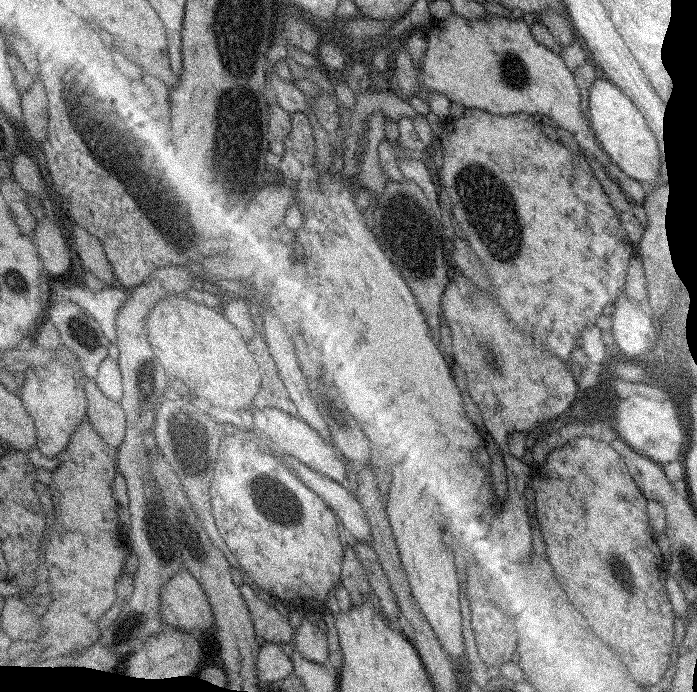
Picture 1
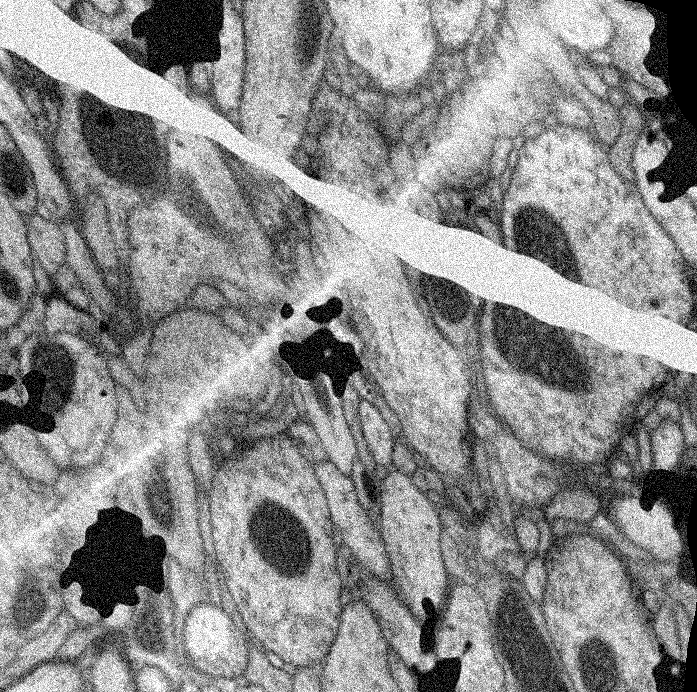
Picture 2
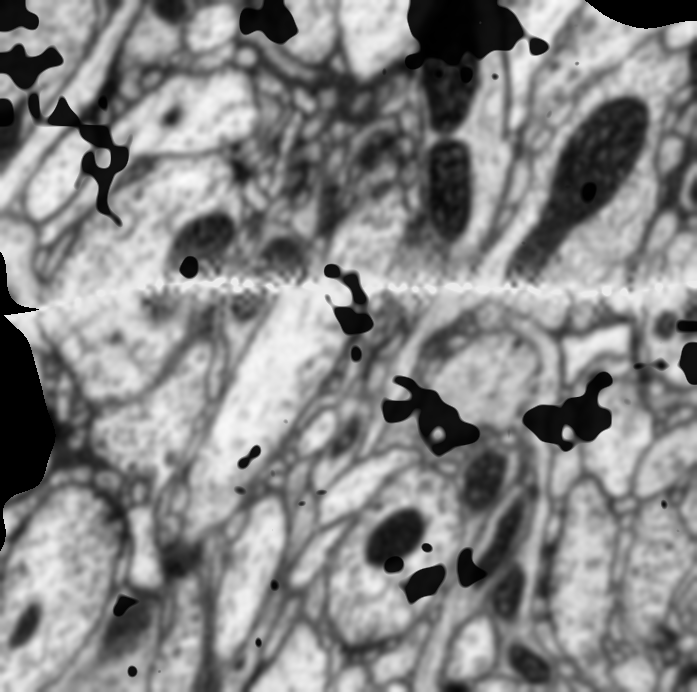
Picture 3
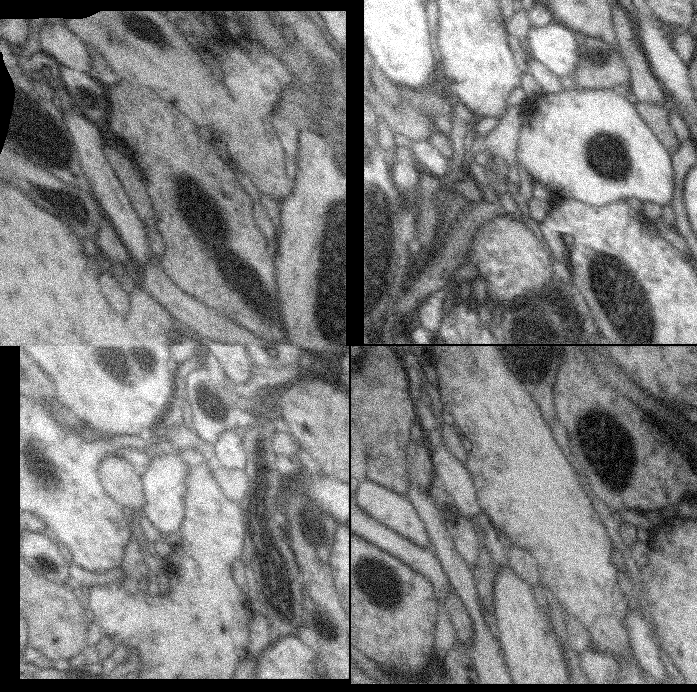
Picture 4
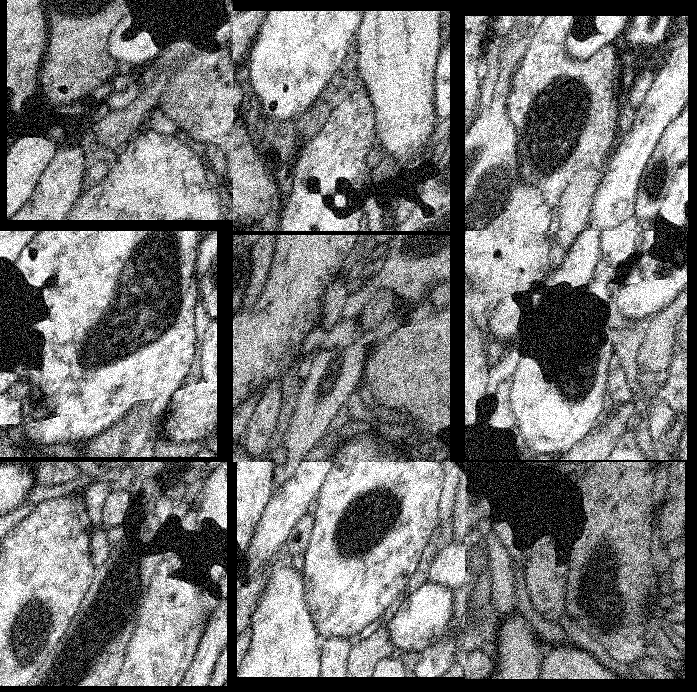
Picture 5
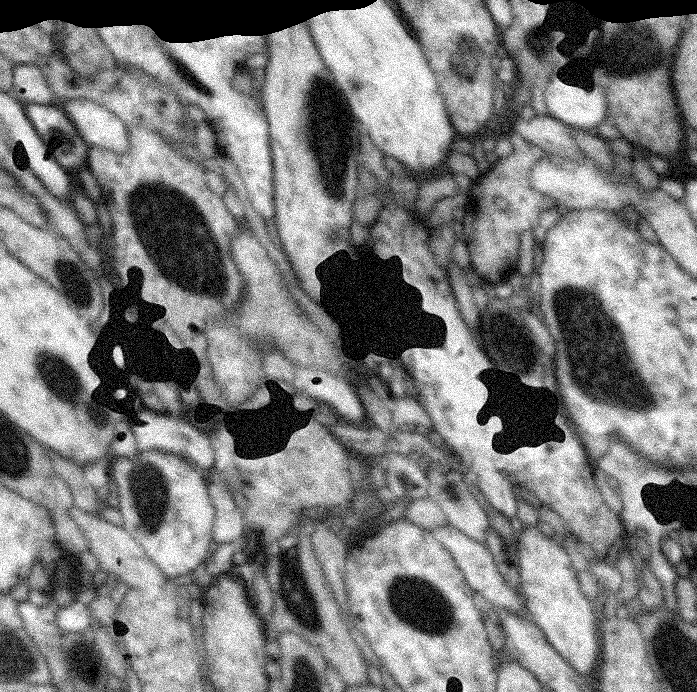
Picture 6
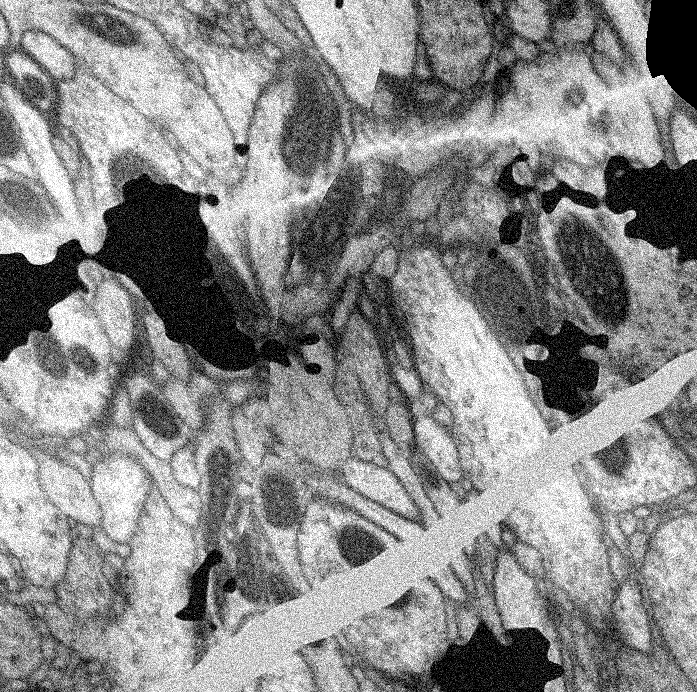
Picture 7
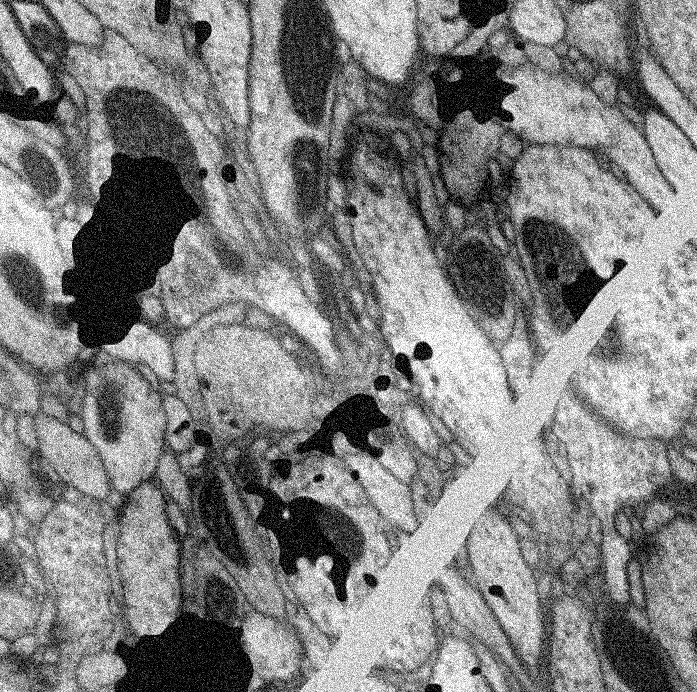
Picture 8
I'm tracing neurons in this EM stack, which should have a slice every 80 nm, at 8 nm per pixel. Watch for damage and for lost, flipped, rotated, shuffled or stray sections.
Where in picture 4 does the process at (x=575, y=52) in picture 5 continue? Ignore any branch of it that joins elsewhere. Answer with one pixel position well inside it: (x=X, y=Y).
(x=58, y=41)

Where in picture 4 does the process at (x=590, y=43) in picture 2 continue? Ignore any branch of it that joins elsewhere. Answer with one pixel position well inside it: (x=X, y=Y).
(x=553, y=46)

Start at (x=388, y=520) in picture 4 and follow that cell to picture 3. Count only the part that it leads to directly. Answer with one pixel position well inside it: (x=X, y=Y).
(x=351, y=491)

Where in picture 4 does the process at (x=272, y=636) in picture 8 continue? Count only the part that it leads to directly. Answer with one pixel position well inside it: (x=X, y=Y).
(x=287, y=666)

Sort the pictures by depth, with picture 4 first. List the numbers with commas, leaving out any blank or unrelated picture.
4, 7, 1, 3, 8, 6, 2, 5

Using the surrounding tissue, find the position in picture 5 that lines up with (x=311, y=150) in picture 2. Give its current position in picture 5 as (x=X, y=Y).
(x=367, y=160)

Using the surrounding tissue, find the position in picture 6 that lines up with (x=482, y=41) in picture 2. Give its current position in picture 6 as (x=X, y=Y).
(x=500, y=119)

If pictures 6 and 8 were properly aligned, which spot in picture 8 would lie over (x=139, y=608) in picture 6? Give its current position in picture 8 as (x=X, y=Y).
(x=60, y=521)

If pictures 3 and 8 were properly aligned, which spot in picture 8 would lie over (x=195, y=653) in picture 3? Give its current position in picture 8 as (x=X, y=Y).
(x=564, y=683)

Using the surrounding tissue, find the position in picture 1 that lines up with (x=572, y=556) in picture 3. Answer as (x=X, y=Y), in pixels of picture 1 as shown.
(x=98, y=512)

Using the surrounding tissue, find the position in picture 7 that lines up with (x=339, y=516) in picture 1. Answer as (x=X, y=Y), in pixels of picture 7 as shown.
(x=446, y=594)

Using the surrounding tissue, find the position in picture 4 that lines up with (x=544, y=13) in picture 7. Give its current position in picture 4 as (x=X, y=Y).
(x=579, y=55)

